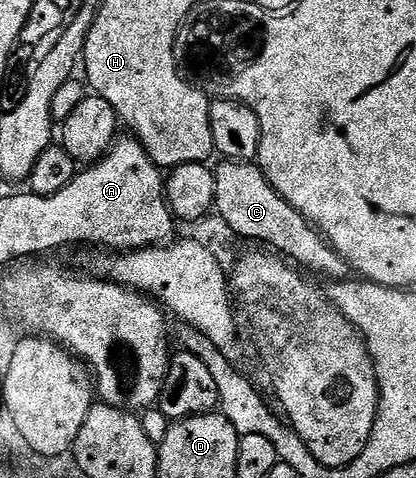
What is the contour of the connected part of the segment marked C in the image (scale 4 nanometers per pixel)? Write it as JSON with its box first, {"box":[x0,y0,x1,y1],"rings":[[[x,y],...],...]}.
{"box":[214,162,350,281],"rings":[[[220,162],[220,165],[215,165],[214,171],[214,212],[224,219],[225,226],[234,235],[241,236],[244,240],[257,240],[260,243],[257,245],[267,246],[273,253],[287,258],[301,269],[309,268],[320,276],[328,276],[329,281],[343,280],[349,275],[350,269],[346,261],[330,247],[313,224],[302,218],[302,214],[298,214],[298,210],[294,210],[290,202],[286,202],[286,198],[282,198],[282,194],[278,194],[274,186],[270,186],[259,163]]]}

